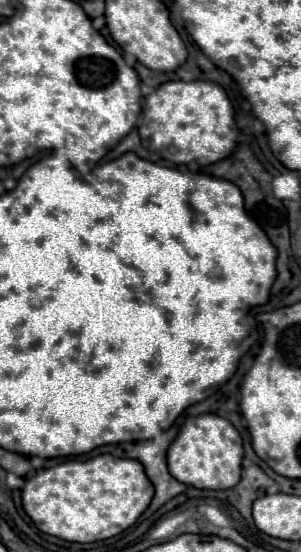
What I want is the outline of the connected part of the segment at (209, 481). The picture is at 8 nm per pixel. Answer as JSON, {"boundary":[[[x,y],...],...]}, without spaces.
{"boundary":[[[214,413],[188,417],[178,431],[178,437],[168,447],[168,469],[170,475],[180,483],[198,489],[230,489],[240,481],[242,471],[242,437],[234,425]]]}

